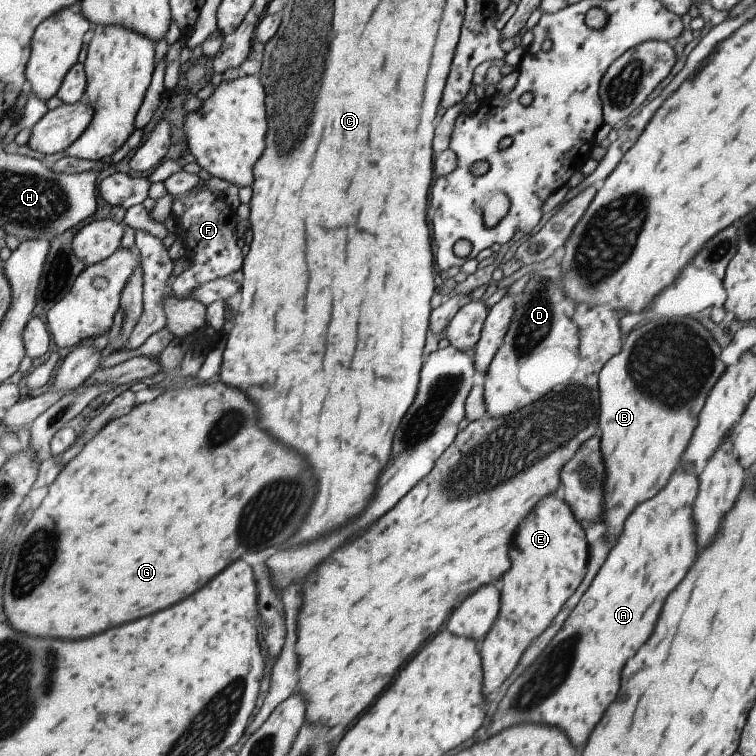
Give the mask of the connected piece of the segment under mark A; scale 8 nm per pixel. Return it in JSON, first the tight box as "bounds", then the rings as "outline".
{"bounds":[487,469,697,746],"outline":[[[676,469],[656,496],[639,504],[627,516],[601,568],[587,590],[581,594],[563,626],[549,640],[549,644],[537,656],[537,660],[531,662],[505,690],[505,696],[499,700],[497,712],[493,714],[487,734],[497,734],[507,726],[513,726],[521,720],[529,720],[561,728],[573,742],[573,746],[585,742],[607,704],[613,702],[613,698],[619,694],[621,672],[625,666],[629,668],[631,658],[637,654],[643,640],[649,638],[665,596],[669,594],[669,590],[673,590],[673,586],[679,584],[679,580],[685,576],[687,568],[695,560],[697,546],[691,508],[697,490],[696,472]]]}

